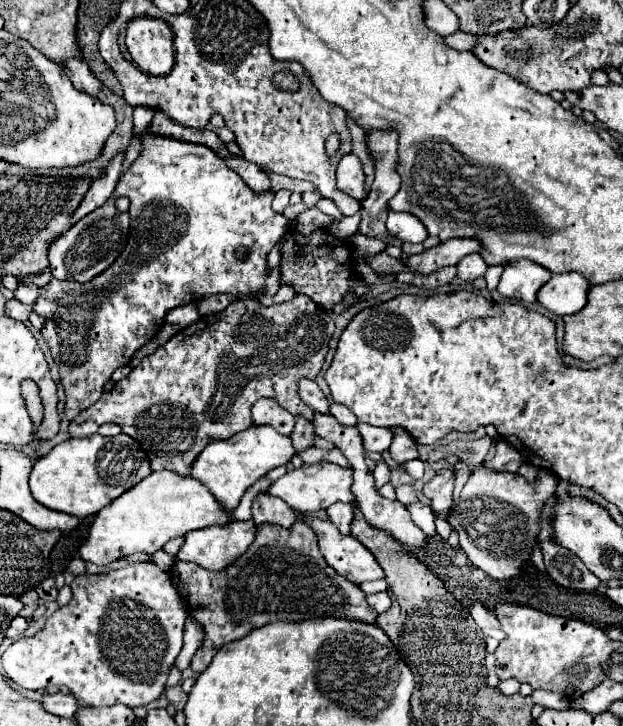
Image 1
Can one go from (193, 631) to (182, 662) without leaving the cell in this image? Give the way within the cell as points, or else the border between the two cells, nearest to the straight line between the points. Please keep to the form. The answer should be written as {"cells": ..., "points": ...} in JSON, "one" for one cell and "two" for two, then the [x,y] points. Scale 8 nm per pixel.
{"cells":"one","points":[[190,647]]}

